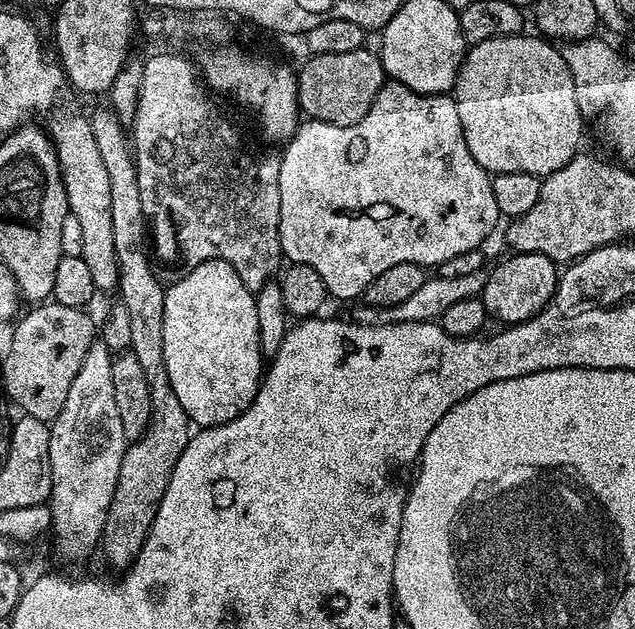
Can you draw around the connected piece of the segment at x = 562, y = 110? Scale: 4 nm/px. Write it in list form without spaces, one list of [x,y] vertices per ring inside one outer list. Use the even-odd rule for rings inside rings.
[[[523,32],[473,43],[467,49],[466,57],[462,60],[462,67],[458,69],[458,78],[454,81],[452,97],[460,112],[460,124],[464,128],[464,140],[468,140],[468,152],[472,152],[476,164],[483,166],[491,175],[503,174],[504,172],[528,172],[529,174],[545,176],[564,168],[564,164],[568,164],[568,160],[572,160],[575,154],[579,153],[581,147],[578,145],[582,142],[584,119],[576,104],[576,88],[572,84],[572,72],[568,72],[568,64],[564,60],[562,51],[553,41],[531,34]]]

